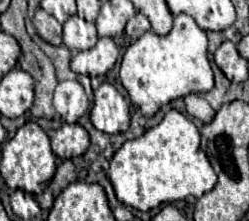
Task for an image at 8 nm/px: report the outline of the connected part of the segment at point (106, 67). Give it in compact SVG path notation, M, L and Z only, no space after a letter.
M110 37L98 39L98 43L90 51L80 51L76 57L72 57L72 71L88 77L104 75L108 73L118 59L118 47Z

